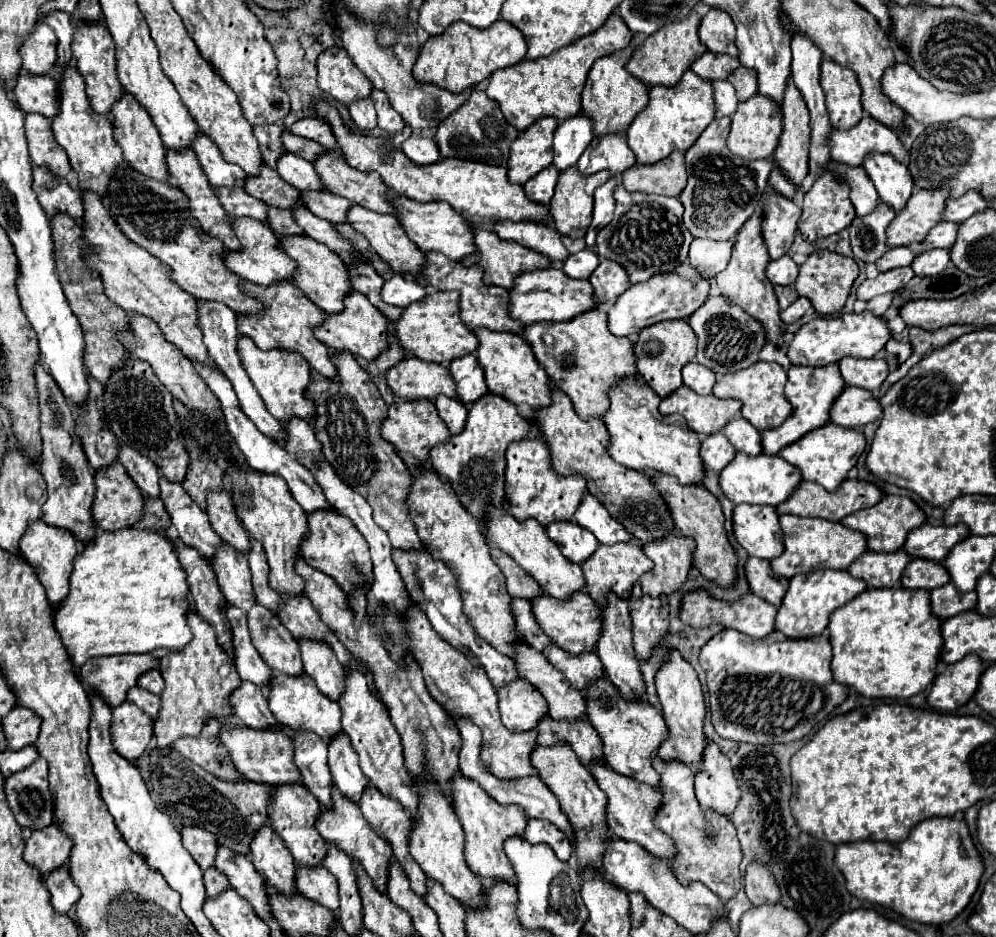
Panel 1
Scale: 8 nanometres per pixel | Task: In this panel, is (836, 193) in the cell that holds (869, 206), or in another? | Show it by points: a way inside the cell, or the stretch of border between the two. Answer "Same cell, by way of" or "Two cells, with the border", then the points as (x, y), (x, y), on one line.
Two cells, with the border (840, 178), (841, 182), (849, 186), (850, 188), (849, 196), (856, 210), (856, 217)

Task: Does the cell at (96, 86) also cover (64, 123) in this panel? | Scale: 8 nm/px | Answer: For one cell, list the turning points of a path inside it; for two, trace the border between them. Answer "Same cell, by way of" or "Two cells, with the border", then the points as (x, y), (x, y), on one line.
Two cells, with the border (73, 62), (79, 74), (84, 78), (91, 108), (99, 114), (111, 117)

